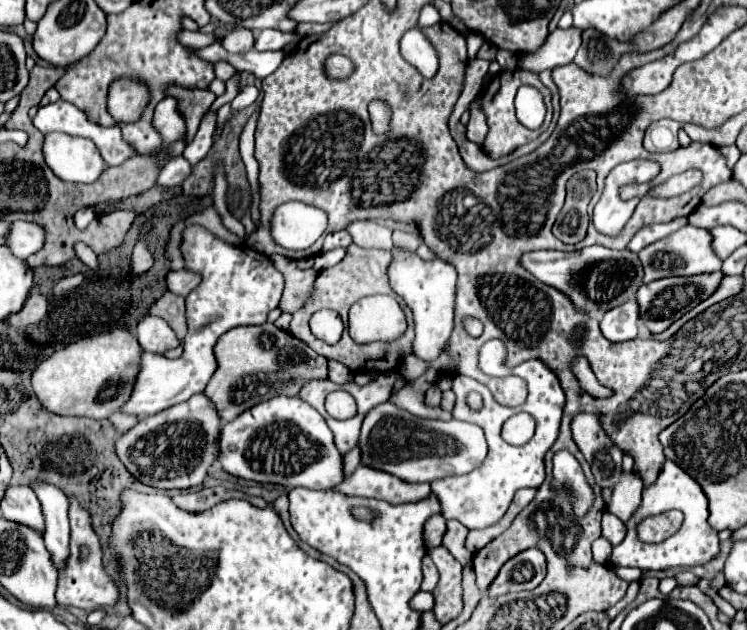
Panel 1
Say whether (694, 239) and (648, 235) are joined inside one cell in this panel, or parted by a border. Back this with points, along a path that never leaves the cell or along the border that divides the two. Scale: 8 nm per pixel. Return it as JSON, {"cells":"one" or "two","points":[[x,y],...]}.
{"cells":"two","points":[[638,253],[641,249],[668,237],[671,233],[678,231],[688,224]]}

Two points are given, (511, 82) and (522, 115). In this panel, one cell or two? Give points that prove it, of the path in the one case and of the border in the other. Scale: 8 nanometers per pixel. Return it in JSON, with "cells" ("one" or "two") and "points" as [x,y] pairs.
{"cells":"two","points":[[534,87],[519,87],[519,90],[516,92],[514,98]]}

